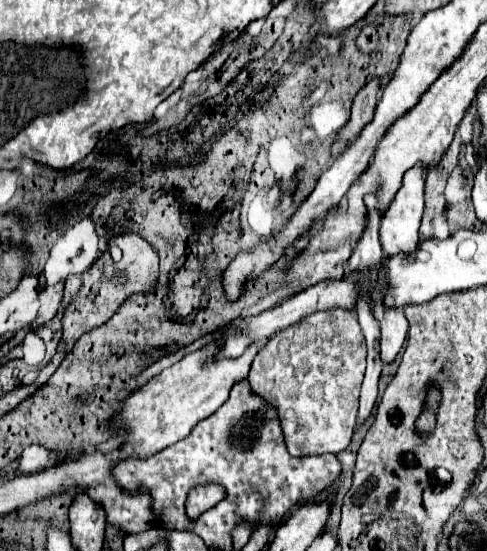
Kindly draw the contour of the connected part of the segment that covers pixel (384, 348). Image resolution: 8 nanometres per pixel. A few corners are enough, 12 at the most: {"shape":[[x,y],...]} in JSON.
{"shape":[[385,308],[373,316],[381,330],[379,358],[391,364],[407,338],[403,308]]}

